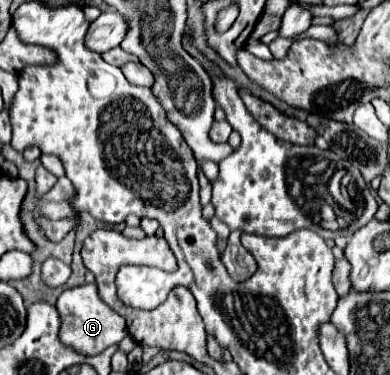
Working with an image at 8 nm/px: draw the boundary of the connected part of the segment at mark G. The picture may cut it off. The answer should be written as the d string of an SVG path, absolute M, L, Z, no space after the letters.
M85 284L85 286L65 290L57 300L57 312L61 318L59 340L65 346L77 350L79 354L85 354L85 356L99 354L111 344L117 344L121 338L127 336L125 320L117 312L113 312L105 302L101 302L95 284Z

